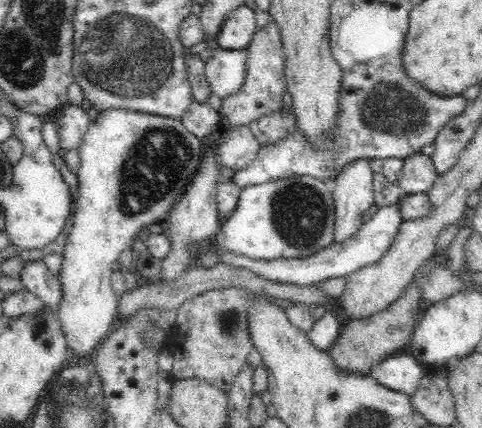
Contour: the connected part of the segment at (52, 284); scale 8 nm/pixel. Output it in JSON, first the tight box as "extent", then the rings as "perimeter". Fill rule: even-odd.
{"extent":[19,260,63,312],"perimeter":[[[43,260],[25,265],[19,278],[25,289],[42,299],[50,309],[57,312],[61,295],[63,295],[61,282],[59,276],[49,272]]]}

